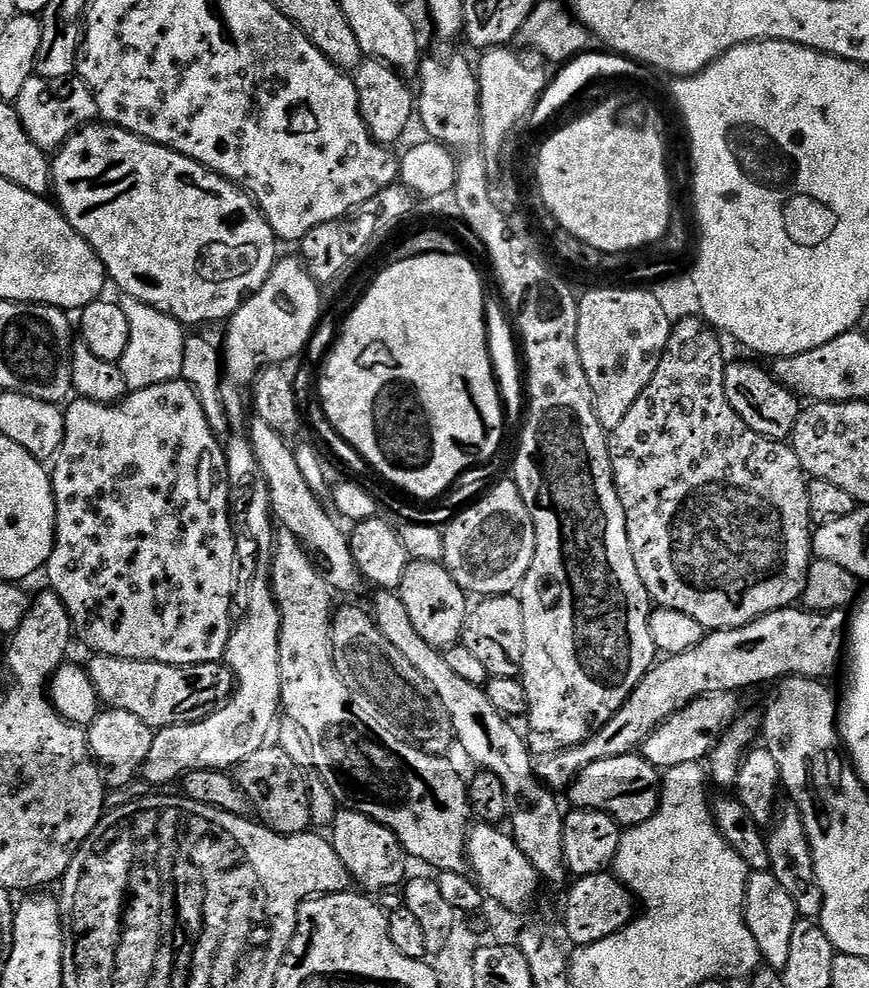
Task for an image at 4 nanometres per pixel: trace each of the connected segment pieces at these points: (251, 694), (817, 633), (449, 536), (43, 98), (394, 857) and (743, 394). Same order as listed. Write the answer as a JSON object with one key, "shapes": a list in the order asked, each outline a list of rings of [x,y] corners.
{"shapes":[[[[240,434],[226,444],[224,457],[228,467],[230,511],[235,523],[239,527],[240,524],[244,527],[244,532],[252,539],[257,554],[264,560],[256,564],[256,577],[253,578],[252,589],[248,592],[248,609],[245,610],[244,617],[241,620],[239,617],[238,623],[233,627],[232,637],[228,639],[224,651],[223,663],[232,669],[234,677],[232,697],[202,722],[170,726],[156,732],[154,746],[150,746],[150,754],[142,769],[143,779],[148,779],[152,784],[179,781],[187,772],[203,768],[235,769],[246,758],[250,758],[250,754],[269,743],[268,735],[271,732],[273,735],[278,724],[276,715],[281,715],[282,712],[282,674],[278,662],[280,611],[272,593],[269,564],[277,533],[270,502],[270,486],[266,486],[266,478],[260,473],[247,435]]],[[[793,606],[777,612],[766,614],[754,622],[734,630],[708,632],[703,642],[694,646],[694,650],[686,650],[686,654],[664,656],[638,682],[638,686],[630,694],[630,698],[606,722],[602,730],[598,730],[584,744],[576,748],[568,748],[564,752],[556,752],[552,756],[543,757],[535,765],[534,771],[541,781],[552,790],[567,790],[571,788],[576,775],[592,762],[602,762],[604,758],[618,758],[633,755],[643,745],[644,739],[662,722],[666,722],[677,712],[700,696],[710,696],[721,692],[739,693],[740,688],[756,688],[767,680],[779,682],[785,676],[805,676],[811,680],[828,678],[828,675],[840,664],[840,656],[846,652],[846,616],[838,612],[809,612]]],[[[511,479],[494,485],[477,504],[458,513],[443,533],[444,569],[465,594],[476,598],[515,593],[526,578],[526,570],[530,570],[530,562],[534,562],[536,527],[518,486]]],[[[33,74],[26,82],[26,86],[22,86],[22,94],[18,94],[14,107],[26,134],[38,147],[45,150],[60,149],[72,135],[79,132],[81,128],[88,127],[98,116],[92,89],[89,88],[85,80],[80,79],[76,74],[53,80],[44,80],[41,76]]],[[[340,810],[330,825],[330,839],[338,858],[342,858],[342,866],[346,866],[353,881],[361,884],[359,887],[365,893],[388,892],[391,888],[399,889],[405,883],[409,875],[410,857],[404,851],[402,842],[398,842],[396,835],[386,825],[361,812]]],[[[729,363],[724,369],[724,385],[730,406],[734,406],[738,418],[742,418],[742,422],[746,422],[750,430],[781,442],[791,437],[802,411],[802,404],[799,404],[801,401],[767,367],[764,369],[755,368],[752,364]]]]}

